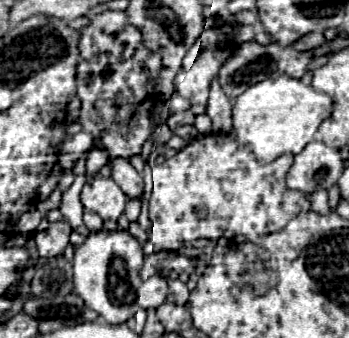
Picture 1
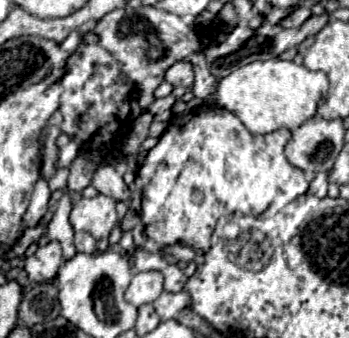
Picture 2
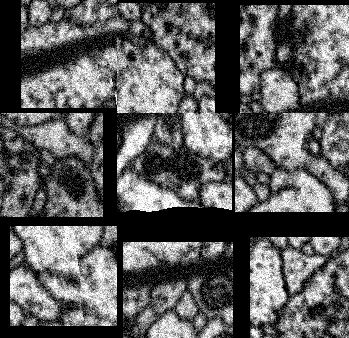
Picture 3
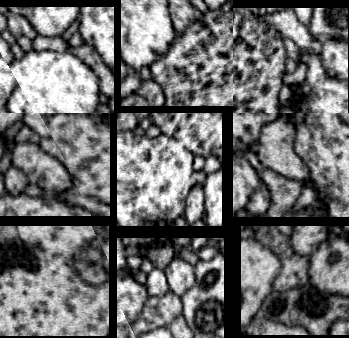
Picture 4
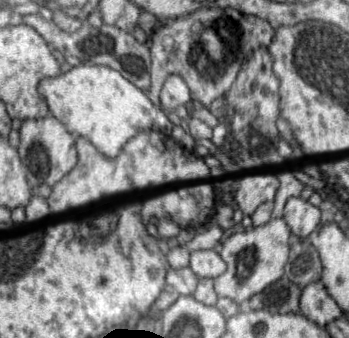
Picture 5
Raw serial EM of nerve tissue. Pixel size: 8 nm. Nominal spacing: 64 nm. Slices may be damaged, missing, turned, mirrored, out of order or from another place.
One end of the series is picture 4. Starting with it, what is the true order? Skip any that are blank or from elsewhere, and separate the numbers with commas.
4, 3, 1, 2, 5

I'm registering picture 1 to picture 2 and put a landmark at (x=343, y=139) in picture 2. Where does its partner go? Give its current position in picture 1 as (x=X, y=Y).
(x=342, y=162)

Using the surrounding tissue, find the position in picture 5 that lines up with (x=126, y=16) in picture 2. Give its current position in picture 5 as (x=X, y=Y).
(x=224, y=14)

